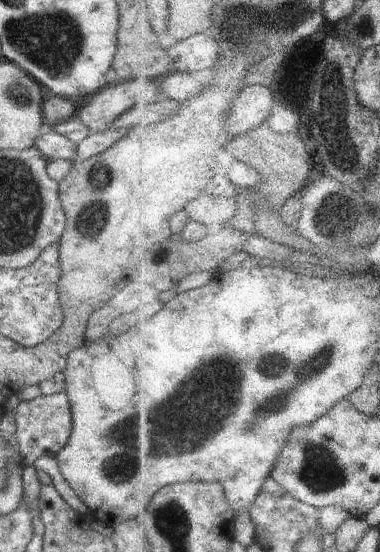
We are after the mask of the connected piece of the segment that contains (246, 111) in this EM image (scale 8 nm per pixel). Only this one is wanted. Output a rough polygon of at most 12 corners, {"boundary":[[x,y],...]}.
{"boundary":[[249,86],[231,114],[231,136],[269,120],[273,90]]}

